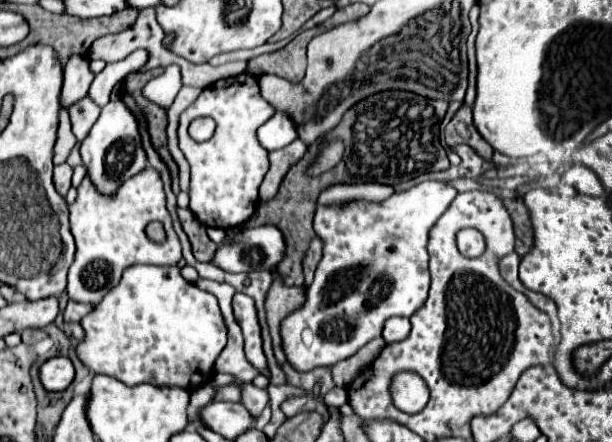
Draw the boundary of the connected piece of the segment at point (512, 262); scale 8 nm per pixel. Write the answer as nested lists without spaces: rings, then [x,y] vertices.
[[[513,252],[513,254],[507,254],[507,256],[503,256],[503,260],[499,260],[499,272],[501,272],[501,276],[503,276],[515,290],[525,292],[525,296],[527,296],[527,290],[525,290],[525,286],[521,284],[519,276],[517,276],[517,266],[519,266],[519,262],[521,262],[521,258],[519,258],[515,252]]]

